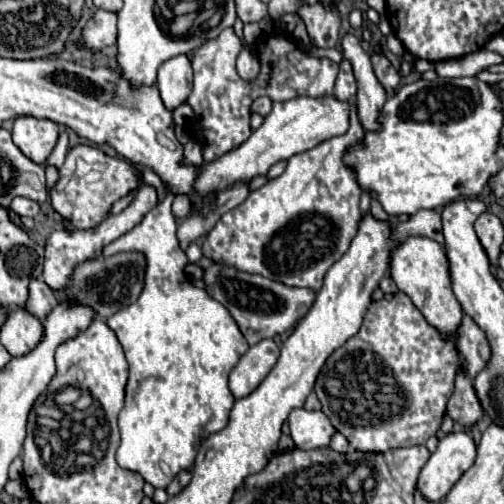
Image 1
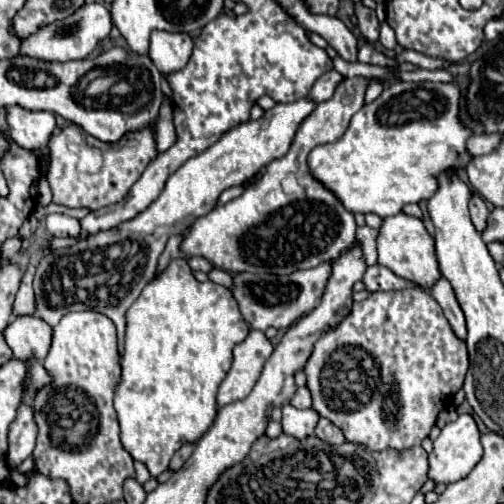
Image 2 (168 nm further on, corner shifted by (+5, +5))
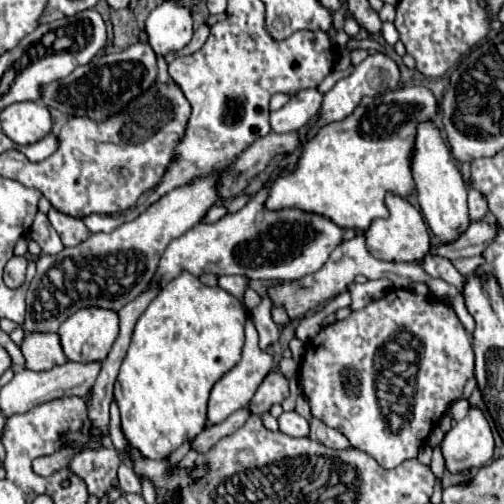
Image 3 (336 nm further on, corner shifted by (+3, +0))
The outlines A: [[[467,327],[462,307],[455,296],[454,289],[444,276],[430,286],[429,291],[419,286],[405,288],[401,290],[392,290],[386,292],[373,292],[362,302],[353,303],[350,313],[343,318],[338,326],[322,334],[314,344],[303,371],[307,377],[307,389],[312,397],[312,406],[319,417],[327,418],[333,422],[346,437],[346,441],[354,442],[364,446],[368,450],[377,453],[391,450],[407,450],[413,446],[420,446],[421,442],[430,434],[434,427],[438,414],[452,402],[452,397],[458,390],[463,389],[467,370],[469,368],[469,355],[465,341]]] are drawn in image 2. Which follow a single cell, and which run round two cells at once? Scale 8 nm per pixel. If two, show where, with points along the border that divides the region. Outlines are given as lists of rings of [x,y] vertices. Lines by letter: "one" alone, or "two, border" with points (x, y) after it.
A: two, border (429, 291), (429, 294), (442, 310), (453, 331), (460, 338), (464, 339)

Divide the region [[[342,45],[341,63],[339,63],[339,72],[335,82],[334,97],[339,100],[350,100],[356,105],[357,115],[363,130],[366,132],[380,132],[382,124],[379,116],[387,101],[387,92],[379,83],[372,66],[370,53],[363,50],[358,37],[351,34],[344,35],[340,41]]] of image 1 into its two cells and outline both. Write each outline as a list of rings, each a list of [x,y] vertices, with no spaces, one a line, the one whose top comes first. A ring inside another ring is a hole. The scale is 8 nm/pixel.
[[[351,34],[344,35],[340,43],[343,58],[352,63],[357,79],[357,94],[353,104],[356,105],[361,126],[366,132],[380,132],[382,124],[379,116],[388,96],[375,76],[370,53],[363,50],[359,38]]]
[[[341,59],[339,63],[339,72],[335,82],[334,97],[339,100],[355,100],[357,94],[357,79],[353,72],[352,63],[348,59]]]

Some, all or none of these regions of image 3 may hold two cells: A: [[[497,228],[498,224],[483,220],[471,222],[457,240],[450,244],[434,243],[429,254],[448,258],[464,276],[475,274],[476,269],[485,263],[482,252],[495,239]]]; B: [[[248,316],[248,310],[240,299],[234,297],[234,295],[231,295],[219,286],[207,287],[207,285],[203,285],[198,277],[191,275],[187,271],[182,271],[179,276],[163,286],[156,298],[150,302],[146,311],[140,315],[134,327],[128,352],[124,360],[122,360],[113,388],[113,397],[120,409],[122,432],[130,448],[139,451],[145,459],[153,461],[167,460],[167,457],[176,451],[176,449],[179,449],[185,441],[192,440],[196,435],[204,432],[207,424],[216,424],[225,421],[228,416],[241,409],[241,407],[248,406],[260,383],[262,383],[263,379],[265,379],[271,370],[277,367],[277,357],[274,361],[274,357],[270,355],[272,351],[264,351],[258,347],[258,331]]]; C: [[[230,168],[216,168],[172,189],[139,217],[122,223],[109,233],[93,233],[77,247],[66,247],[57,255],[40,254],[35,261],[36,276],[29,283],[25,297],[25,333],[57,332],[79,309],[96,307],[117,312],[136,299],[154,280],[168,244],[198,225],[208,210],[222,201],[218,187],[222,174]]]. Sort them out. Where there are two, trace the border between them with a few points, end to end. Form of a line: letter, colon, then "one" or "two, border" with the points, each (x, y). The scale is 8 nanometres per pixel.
A: two, border (481, 254), (454, 258), (451, 261)
B: two, border (248, 317), (244, 323), (240, 358), (213, 385), (209, 393), (207, 423)
C: one

